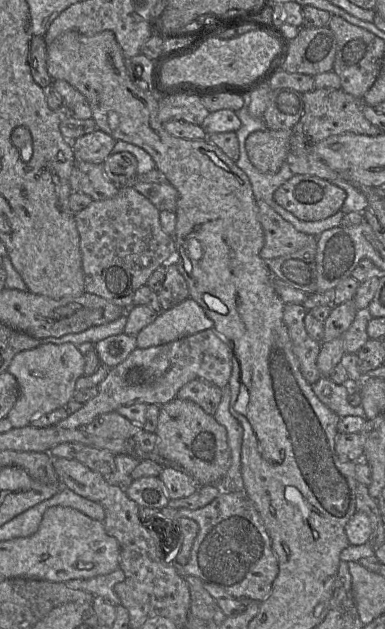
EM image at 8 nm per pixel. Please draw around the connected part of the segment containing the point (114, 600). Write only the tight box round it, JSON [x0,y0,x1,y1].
[65,568,125,606]

